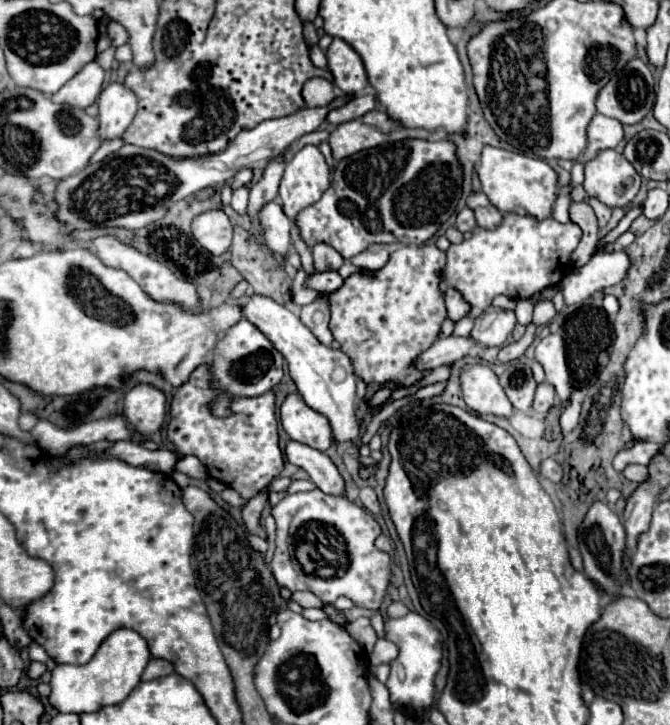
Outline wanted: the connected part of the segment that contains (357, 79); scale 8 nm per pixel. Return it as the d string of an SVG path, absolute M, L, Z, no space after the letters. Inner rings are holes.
M333 38L333 44L327 50L327 60L335 84L345 94L357 94L369 84L361 56L345 40Z

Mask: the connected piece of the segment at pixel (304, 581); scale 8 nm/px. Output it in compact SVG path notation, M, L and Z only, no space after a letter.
M321 490L297 492L285 496L275 508L273 516L277 520L277 538L275 538L275 554L271 560L273 574L279 586L293 590L309 590L319 596L325 604L333 604L339 596L347 596L355 602L355 606L377 610L387 594L387 588L393 584L391 558L387 552L375 546L377 536L381 534L381 526L365 508L355 506L347 498L327 496Z

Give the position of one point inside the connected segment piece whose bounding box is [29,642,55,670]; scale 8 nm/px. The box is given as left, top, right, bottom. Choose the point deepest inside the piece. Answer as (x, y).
(36, 652)

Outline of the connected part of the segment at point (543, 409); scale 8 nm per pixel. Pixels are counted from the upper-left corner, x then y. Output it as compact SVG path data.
M539 384L537 386L537 394L533 400L533 410L539 414L547 414L549 408L555 406L555 390L551 384Z

